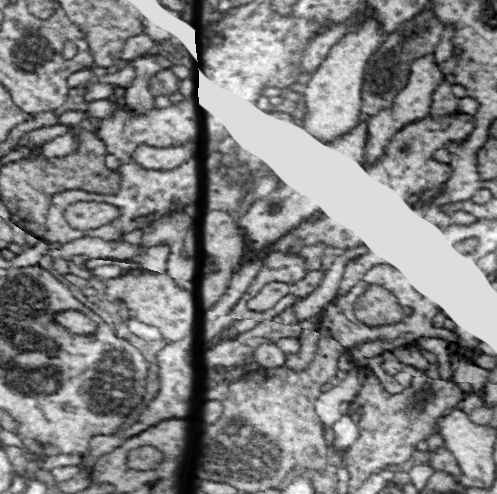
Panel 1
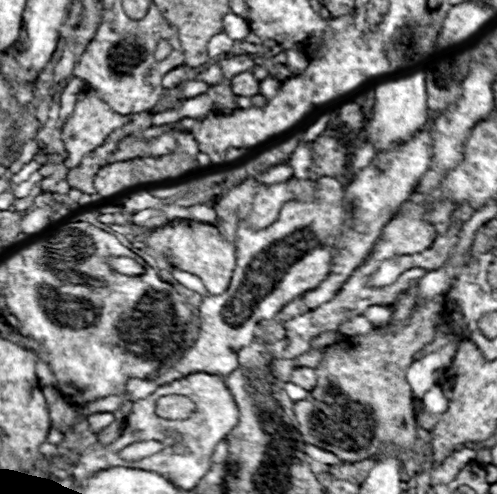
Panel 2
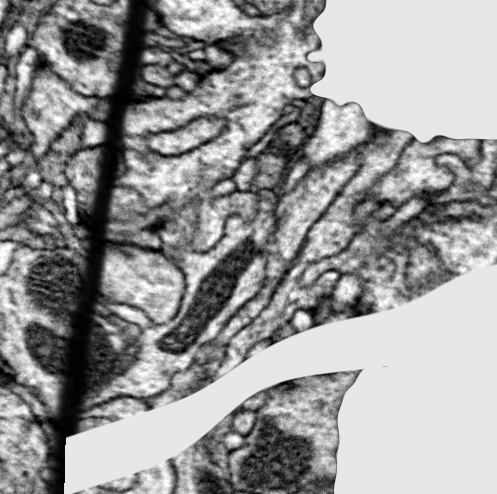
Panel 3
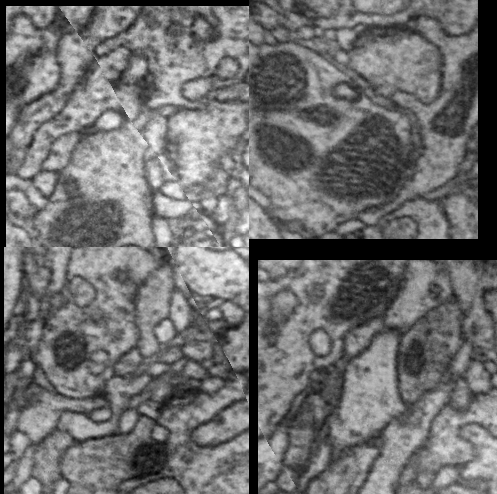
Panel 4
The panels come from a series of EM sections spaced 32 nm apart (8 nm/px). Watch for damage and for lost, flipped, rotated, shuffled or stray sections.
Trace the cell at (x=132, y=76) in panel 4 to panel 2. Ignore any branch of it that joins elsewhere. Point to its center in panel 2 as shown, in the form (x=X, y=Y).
(x=436, y=283)

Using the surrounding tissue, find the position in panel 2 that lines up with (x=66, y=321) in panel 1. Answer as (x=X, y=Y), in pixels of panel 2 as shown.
(x=110, y=263)

